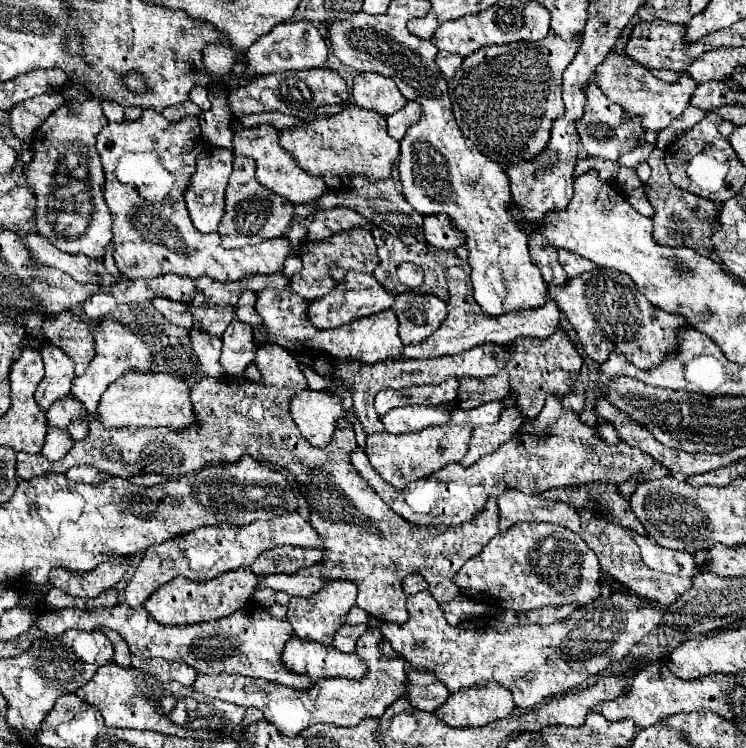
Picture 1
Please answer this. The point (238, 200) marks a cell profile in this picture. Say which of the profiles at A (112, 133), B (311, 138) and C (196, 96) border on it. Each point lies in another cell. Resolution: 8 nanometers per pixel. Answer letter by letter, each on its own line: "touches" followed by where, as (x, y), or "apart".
A: touches (246, 245)
B: apart
C: apart

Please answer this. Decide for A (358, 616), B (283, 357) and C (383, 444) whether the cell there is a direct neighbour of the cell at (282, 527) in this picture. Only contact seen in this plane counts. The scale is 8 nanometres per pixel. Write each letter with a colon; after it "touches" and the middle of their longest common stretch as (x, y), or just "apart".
A: apart
B: touches (318, 534)
C: apart

